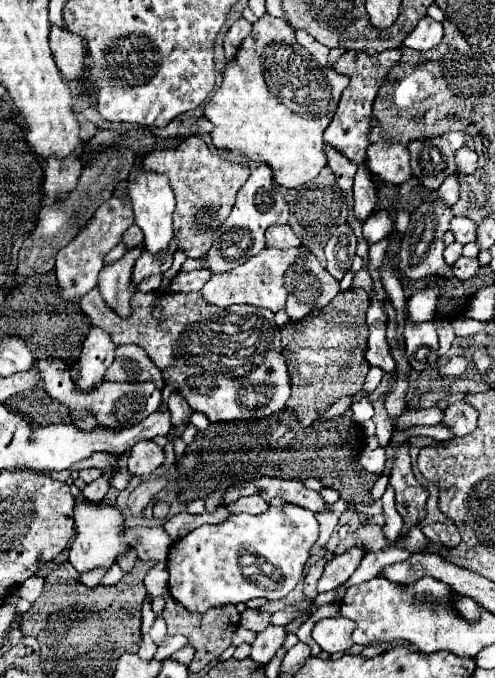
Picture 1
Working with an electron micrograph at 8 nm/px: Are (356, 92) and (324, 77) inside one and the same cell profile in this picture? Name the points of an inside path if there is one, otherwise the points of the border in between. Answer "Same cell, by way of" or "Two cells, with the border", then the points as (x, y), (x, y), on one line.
Two cells, with the border (325, 143), (324, 132), (328, 129), (336, 113), (342, 92), (349, 84), (349, 78), (336, 72), (331, 66)

